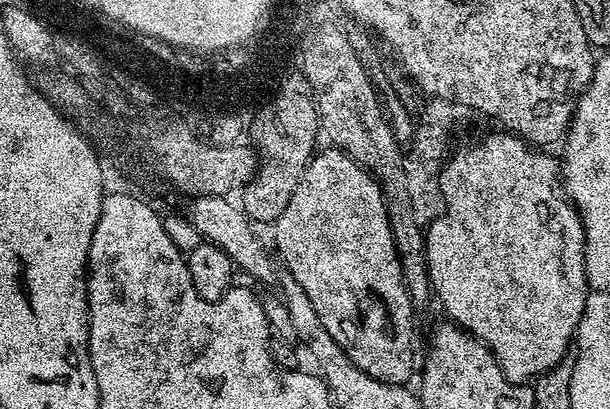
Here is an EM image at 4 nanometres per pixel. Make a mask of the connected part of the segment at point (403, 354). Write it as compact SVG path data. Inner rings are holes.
M340 149L328 150L318 150L309 160L304 173L301 174L300 181L295 185L295 189L287 201L287 209L283 209L283 213L272 228L272 231L274 230L273 239L277 242L277 251L281 254L280 262L291 273L291 277L295 277L295 281L299 281L299 285L303 285L303 293L307 293L312 307L315 308L315 313L319 313L319 321L323 321L323 329L327 329L327 333L344 349L353 364L363 373L384 383L408 384L410 382L408 379L412 375L414 378L415 375L415 363L413 367L413 315L415 315L415 309L411 305L411 301L407 297L407 289L403 285L403 273L399 265L399 257L395 253L395 241L391 237L389 214L385 208L385 198L381 192L381 186L347 152Z

